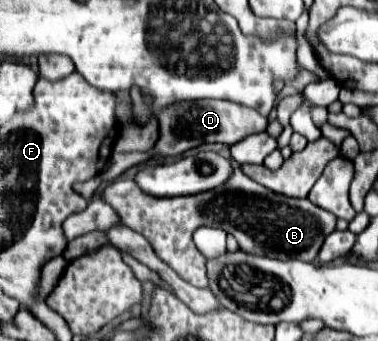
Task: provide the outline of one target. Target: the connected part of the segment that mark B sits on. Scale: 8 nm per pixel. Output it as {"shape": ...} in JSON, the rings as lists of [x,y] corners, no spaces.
{"shape":[[[233,162],[231,178],[207,192],[175,198],[155,198],[143,194],[133,180],[117,178],[101,190],[101,200],[107,202],[119,214],[119,220],[125,226],[143,234],[153,246],[155,254],[169,268],[173,268],[185,282],[197,288],[209,286],[205,258],[191,242],[193,232],[201,226],[213,226],[225,230],[227,234],[233,234],[239,242],[239,248],[251,250],[253,256],[267,256],[277,260],[297,258],[303,262],[313,262],[327,234],[335,230],[337,220],[333,214],[319,210],[307,198],[289,198],[279,194],[277,200],[275,192],[247,178],[237,162]]]}

